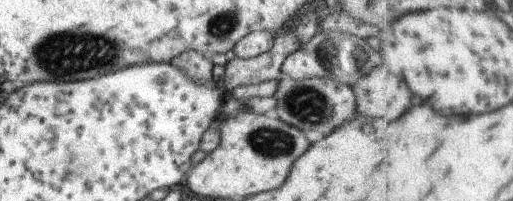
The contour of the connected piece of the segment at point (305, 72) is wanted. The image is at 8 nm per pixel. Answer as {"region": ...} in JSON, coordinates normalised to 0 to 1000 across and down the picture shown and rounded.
{"region":[[[618,174],[595,204],[583,239],[563,259],[546,328],[548,363],[571,398],[593,388],[632,388],[637,353],[626,323],[630,303],[618,289]]]}

